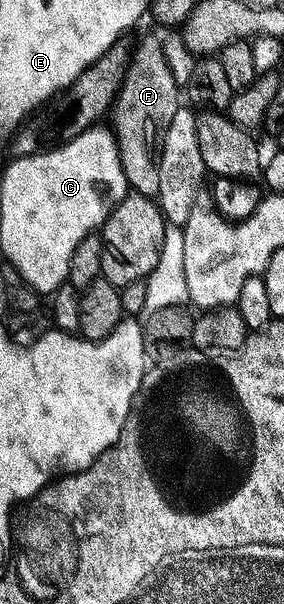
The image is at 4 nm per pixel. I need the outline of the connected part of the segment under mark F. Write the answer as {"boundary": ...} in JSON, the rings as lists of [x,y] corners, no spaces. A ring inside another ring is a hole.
{"boundary":[[[162,38],[143,39],[139,45],[137,43],[123,87],[113,106],[113,130],[128,188],[134,194],[144,195],[153,200],[158,200],[161,193],[159,156],[163,138],[169,129],[169,121],[173,121],[173,117],[181,110],[181,85],[173,77],[173,69],[169,69],[167,59],[163,55],[163,45]]]}

